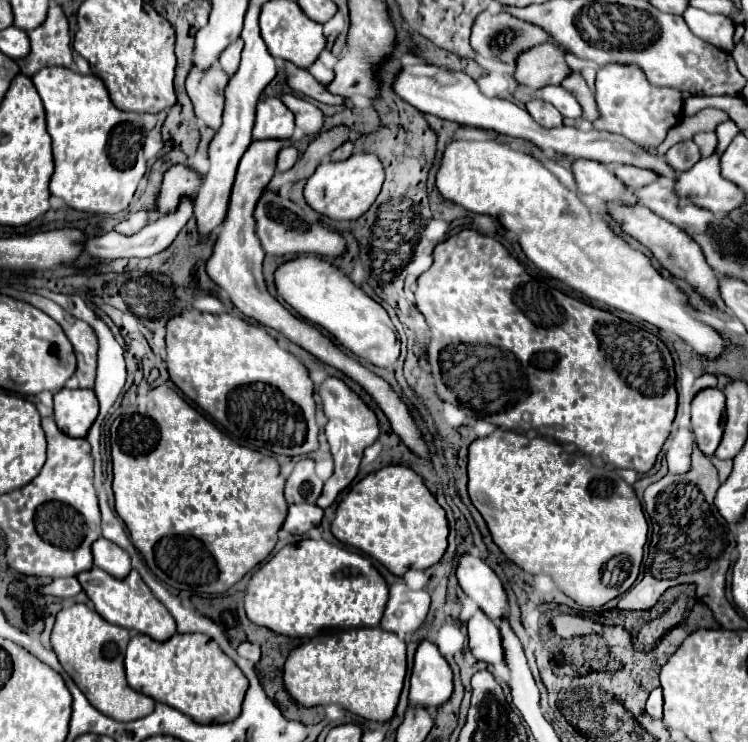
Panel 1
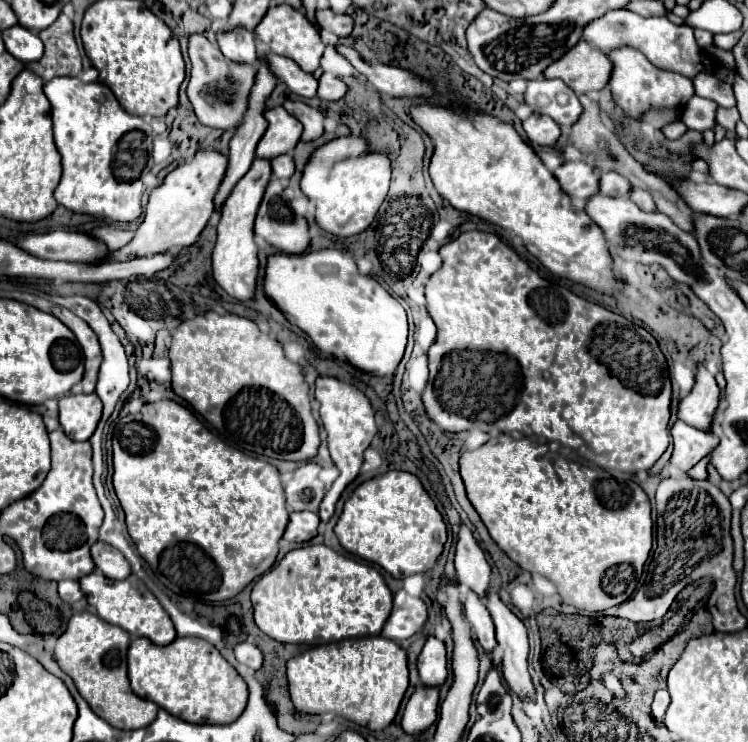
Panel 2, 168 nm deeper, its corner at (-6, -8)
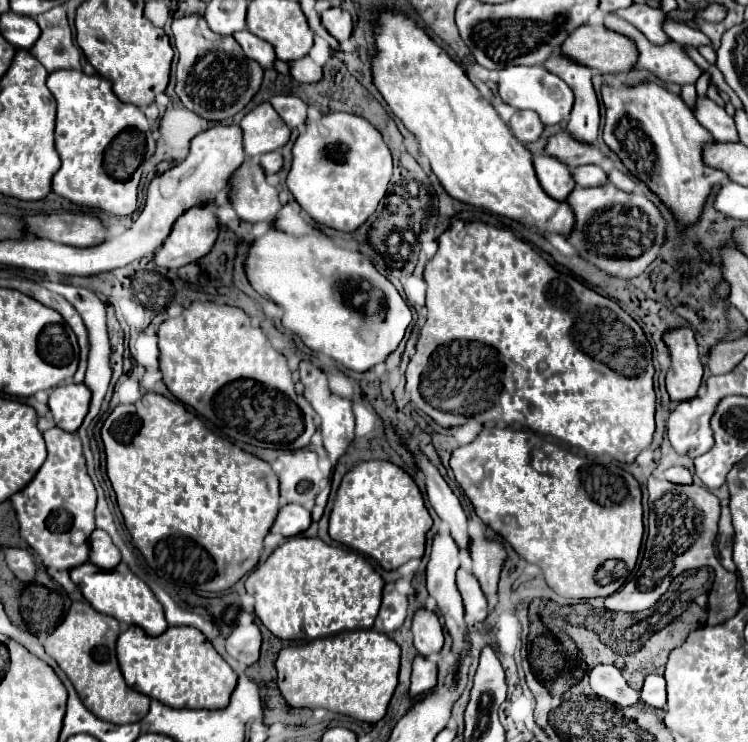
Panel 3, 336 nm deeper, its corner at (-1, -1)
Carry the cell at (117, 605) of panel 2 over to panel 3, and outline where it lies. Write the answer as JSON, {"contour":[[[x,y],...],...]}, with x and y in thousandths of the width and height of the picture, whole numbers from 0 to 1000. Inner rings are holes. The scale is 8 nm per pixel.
{"contour":[[[111,759],[95,767],[95,780],[108,794],[111,805],[124,815],[127,823],[154,832],[159,840],[183,842],[197,856],[205,856],[205,858],[215,856],[226,845],[218,829],[218,818],[207,807],[205,796],[180,772],[175,772],[175,767],[167,759],[159,759],[151,770],[135,770],[135,767],[127,767],[124,759]]]}

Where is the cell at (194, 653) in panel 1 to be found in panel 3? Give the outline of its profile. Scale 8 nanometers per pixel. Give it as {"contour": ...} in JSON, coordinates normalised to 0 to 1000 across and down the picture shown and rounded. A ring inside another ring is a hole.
{"contour":[[[172,845],[156,861],[156,888],[170,923],[191,937],[210,942],[234,956],[301,956],[317,923],[314,904],[301,894],[301,888],[285,875],[274,856],[261,845],[226,845],[213,858],[199,858],[186,845]]]}

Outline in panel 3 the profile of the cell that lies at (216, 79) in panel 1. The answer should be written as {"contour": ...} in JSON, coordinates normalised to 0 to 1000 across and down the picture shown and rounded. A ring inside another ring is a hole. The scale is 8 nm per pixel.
{"contour":[[[242,23],[231,28],[229,39],[234,63],[239,69],[234,123],[242,139],[253,150],[279,163],[298,163],[317,155],[346,123],[352,106],[349,88],[344,88],[338,80],[330,80],[311,50],[290,50],[285,42],[279,42],[271,23]]]}

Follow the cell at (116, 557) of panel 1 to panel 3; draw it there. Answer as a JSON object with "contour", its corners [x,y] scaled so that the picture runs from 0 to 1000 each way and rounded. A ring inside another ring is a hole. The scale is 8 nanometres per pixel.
{"contour":[[[127,713],[119,724],[119,740],[122,740],[122,748],[119,748],[119,756],[124,761],[130,761],[132,767],[154,767],[162,756],[162,745],[159,740],[151,735],[151,729],[146,729],[146,721],[135,713]]]}

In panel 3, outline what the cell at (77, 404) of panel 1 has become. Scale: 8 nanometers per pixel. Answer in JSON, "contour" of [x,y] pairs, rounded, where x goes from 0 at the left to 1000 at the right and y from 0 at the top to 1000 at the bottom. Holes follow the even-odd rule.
{"contour":[[[87,519],[74,522],[66,532],[66,551],[71,557],[74,573],[100,584],[119,551],[122,527],[114,519]]]}

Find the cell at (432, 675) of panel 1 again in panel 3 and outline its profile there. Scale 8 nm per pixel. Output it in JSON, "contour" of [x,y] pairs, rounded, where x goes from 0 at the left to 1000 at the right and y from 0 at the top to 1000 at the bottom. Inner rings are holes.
{"contour":[[[563,821],[552,832],[552,861],[555,875],[563,885],[576,885],[590,877],[592,872],[592,848],[587,840],[584,826],[576,826],[571,821]]]}

